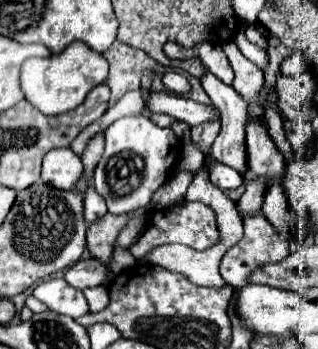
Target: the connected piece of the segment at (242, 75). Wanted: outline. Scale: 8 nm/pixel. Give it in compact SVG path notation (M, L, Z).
M233 40L223 44L223 52L227 54L231 68L235 72L233 88L247 102L247 108L261 108L261 112L265 112L263 106L257 102L257 96L263 90L263 72L259 70L259 66L247 60Z

